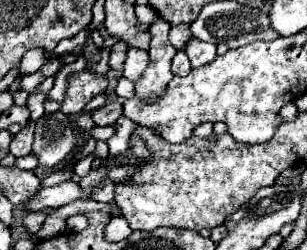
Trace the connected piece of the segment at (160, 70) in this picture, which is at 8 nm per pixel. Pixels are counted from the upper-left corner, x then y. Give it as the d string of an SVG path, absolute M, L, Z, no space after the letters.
M158 18L152 26L150 26L150 62L148 68L144 70L142 78L136 82L134 94L140 100L146 100L146 104L152 104L152 100L160 98L168 86L168 82L172 80L172 72L170 72L170 64L172 58L176 54L176 48L168 42L168 32L170 32L170 24L162 18Z

